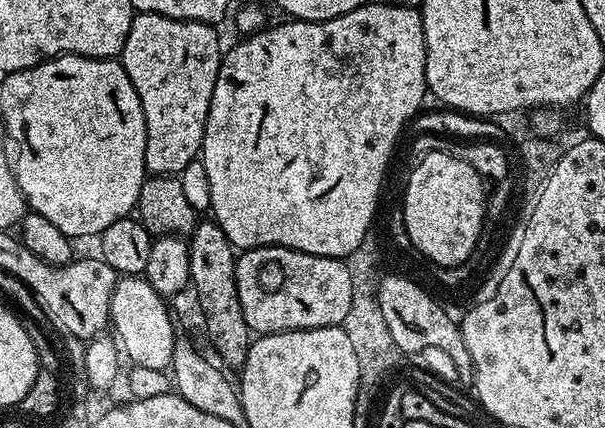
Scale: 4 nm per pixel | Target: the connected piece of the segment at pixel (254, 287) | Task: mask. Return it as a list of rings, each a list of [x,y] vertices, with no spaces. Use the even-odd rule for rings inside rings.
[[[250,248],[241,251],[236,258],[236,281],[238,282],[238,302],[242,302],[242,314],[246,318],[249,329],[256,334],[270,332],[296,332],[299,328],[335,328],[343,325],[344,319],[350,312],[354,298],[354,286],[351,282],[350,270],[343,259],[334,256],[315,256],[305,252],[296,252],[293,248]]]

